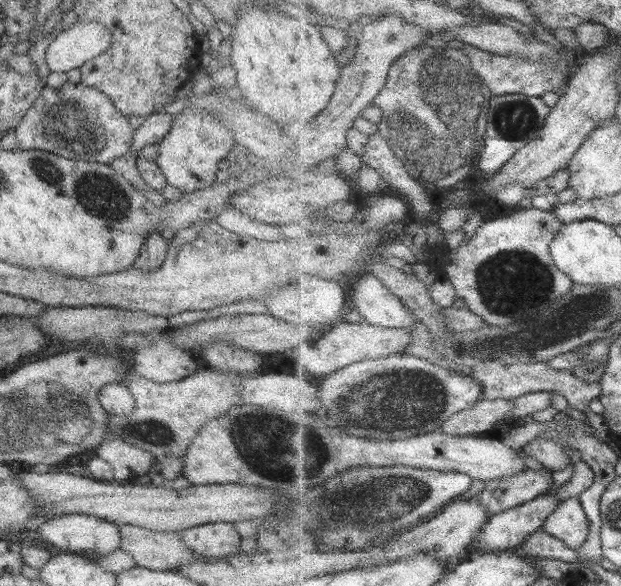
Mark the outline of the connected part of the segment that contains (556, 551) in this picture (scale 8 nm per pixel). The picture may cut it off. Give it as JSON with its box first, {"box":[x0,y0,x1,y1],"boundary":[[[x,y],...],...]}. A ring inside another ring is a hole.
{"box":[522,530,580,563],"boundary":[[[544,530],[533,533],[522,544],[522,551],[525,556],[535,559],[559,559],[566,563],[580,561],[579,553],[575,549],[568,547],[564,541],[546,533]]]}

